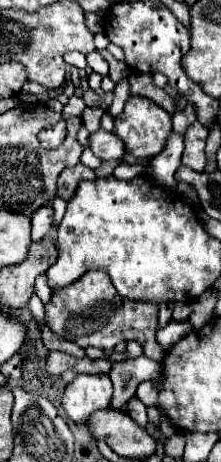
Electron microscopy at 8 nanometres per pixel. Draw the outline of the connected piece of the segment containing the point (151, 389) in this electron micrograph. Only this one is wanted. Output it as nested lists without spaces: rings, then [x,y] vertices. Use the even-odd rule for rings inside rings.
[[[144,381],[138,385],[136,397],[146,405],[146,407],[158,407],[158,399],[156,399],[156,387],[152,381]]]

